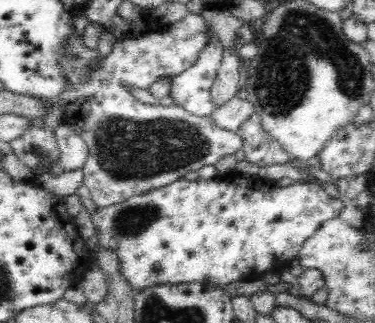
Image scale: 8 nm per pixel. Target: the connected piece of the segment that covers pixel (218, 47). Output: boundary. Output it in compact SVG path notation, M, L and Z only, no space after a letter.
M211 28L206 29L206 35L208 35L206 44L191 67L184 69L179 75L164 76L164 79L169 82L168 96L173 99L173 106L180 107L195 117L210 117L215 111L215 101L211 100L211 87L215 83L216 71L225 49L223 42Z

